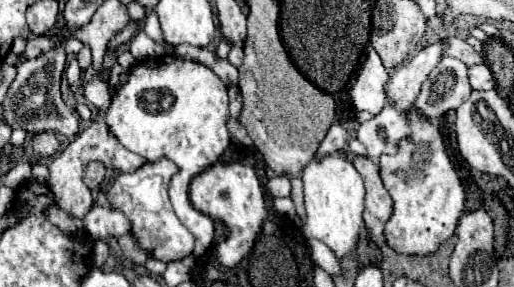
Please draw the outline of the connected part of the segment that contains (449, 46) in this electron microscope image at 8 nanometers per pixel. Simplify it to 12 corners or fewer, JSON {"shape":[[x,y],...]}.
{"shape":[[449,37],[443,57],[455,57],[467,67],[483,57],[463,39]]}

